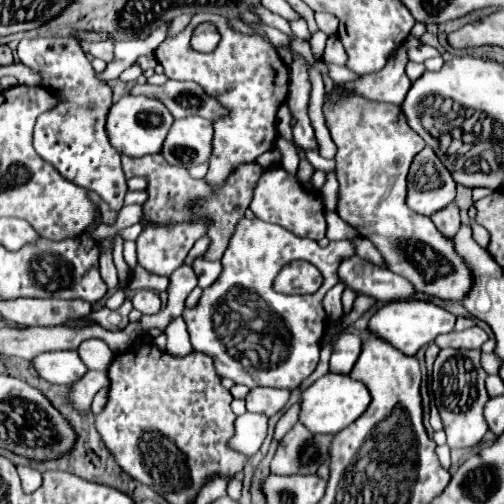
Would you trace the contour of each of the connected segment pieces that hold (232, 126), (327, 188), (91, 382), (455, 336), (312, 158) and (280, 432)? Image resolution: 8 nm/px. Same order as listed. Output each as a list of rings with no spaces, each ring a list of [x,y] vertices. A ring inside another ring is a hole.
[[[199,12],[192,16],[190,24],[176,38],[166,38],[158,46],[156,58],[164,66],[168,78],[192,80],[200,84],[230,112],[214,122],[214,152],[210,158],[210,170],[204,176],[212,188],[222,188],[224,180],[240,164],[254,162],[260,154],[274,148],[278,138],[274,118],[288,92],[288,68],[266,38],[258,34],[240,34],[226,24],[225,17],[212,12]],[[200,22],[212,22],[222,34],[218,48],[210,54],[202,54],[190,48],[192,30]]]
[[[335,172],[327,174],[327,179],[323,187],[319,190],[319,194],[323,198],[324,206],[328,210],[335,212],[338,198],[339,183]]]
[[[88,370],[88,372],[72,386],[72,390],[70,390],[70,402],[72,402],[72,406],[74,406],[76,410],[80,410],[80,412],[86,412],[86,410],[90,408],[90,404],[92,404],[94,394],[96,394],[100,388],[108,386],[108,384],[110,384],[110,382],[108,382],[108,374],[106,374],[106,372]]]
[[[474,326],[474,328],[468,328],[468,330],[462,330],[462,332],[448,332],[448,334],[440,334],[434,342],[440,346],[440,348],[480,348],[484,342],[488,340],[488,334]]]
[[[309,150],[306,153],[306,159],[316,170],[322,170],[322,172],[328,172],[330,168],[334,170],[334,162],[332,160],[324,160],[320,154],[318,154],[318,150]]]
[[[300,400],[296,404],[292,404],[286,414],[282,414],[282,418],[276,424],[276,432],[274,432],[274,440],[280,440],[284,436],[284,432],[288,432],[288,428],[292,428],[298,422],[298,414],[300,414]]]

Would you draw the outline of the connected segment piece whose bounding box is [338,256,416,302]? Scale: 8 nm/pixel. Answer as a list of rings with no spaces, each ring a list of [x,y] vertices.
[[[350,256],[340,262],[338,278],[354,292],[372,296],[380,302],[410,298],[416,294],[414,286],[408,280],[404,282],[402,276],[358,256]]]

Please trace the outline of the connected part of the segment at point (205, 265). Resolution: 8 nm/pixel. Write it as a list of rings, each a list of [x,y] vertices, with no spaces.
[[[198,256],[194,262],[192,262],[192,268],[198,276],[198,286],[200,288],[208,288],[210,284],[214,284],[222,272],[222,264],[220,262],[210,262],[210,260],[204,260],[204,256]]]

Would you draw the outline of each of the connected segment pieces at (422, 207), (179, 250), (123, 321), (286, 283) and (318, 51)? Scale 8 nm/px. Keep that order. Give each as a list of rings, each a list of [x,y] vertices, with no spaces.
[[[426,146],[410,166],[406,204],[422,216],[432,216],[440,208],[446,208],[454,196],[456,182],[432,148]]]
[[[208,218],[180,222],[180,224],[164,224],[164,226],[146,224],[142,234],[136,240],[136,244],[138,244],[138,264],[144,266],[148,272],[170,276],[176,268],[180,268],[184,264],[184,260],[186,260],[190,248],[194,246],[194,242],[208,232],[208,224],[210,224]]]
[[[125,299],[124,304],[117,310],[110,310],[107,307],[99,311],[91,312],[85,319],[92,320],[107,330],[121,330],[129,323],[129,313],[133,309],[130,299]]]
[[[293,261],[278,274],[274,290],[287,295],[306,295],[316,292],[323,282],[321,272],[306,261]]]
[[[314,32],[310,41],[311,50],[317,58],[322,57],[324,46],[326,46],[326,36],[322,32]]]

